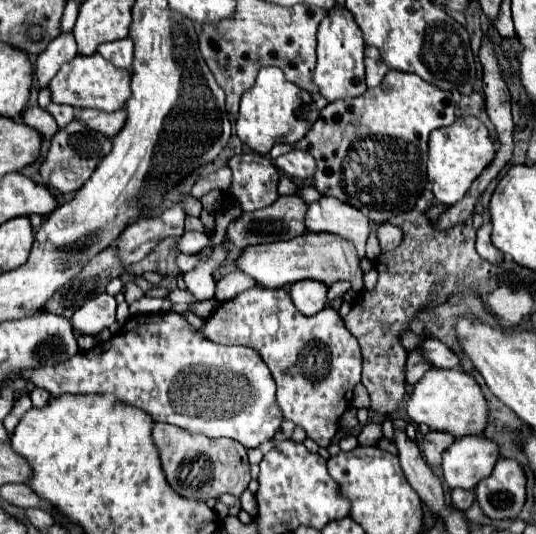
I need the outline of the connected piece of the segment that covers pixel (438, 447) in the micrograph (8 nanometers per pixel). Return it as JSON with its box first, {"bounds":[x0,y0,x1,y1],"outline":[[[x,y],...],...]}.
{"bounds":[422,431,454,465],"outline":[[[442,431],[426,433],[424,443],[422,443],[422,451],[424,451],[428,465],[440,465],[442,453],[444,453],[444,449],[448,449],[452,445],[452,441],[454,441],[454,437],[450,433],[442,433]]]}

